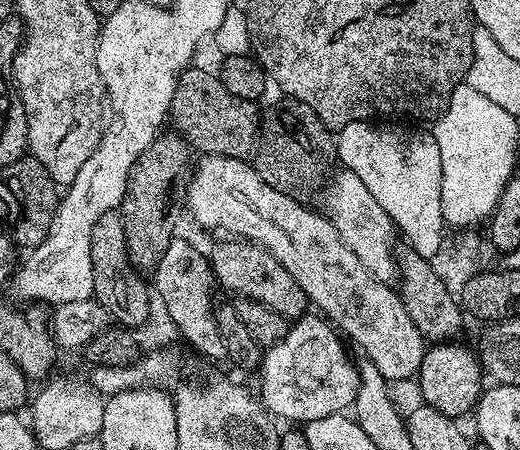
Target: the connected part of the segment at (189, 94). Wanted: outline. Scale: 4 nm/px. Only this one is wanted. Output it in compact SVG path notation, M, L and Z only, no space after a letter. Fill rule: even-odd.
M193 66L183 72L178 79L178 88L174 91L174 97L170 103L169 123L174 123L173 131L185 136L186 143L191 149L208 156L227 156L237 160L246 160L255 151L258 143L258 133L260 131L260 108L252 100L236 98L236 94L224 90L221 80L217 75L198 70Z

